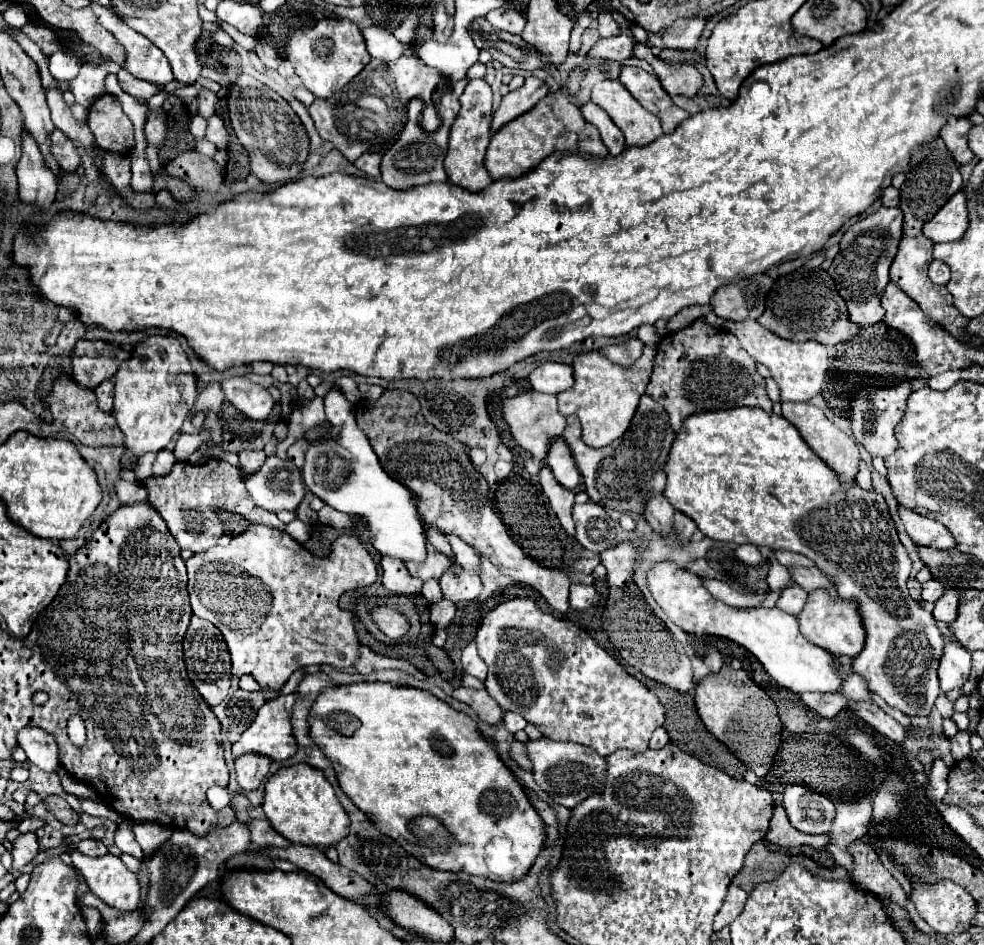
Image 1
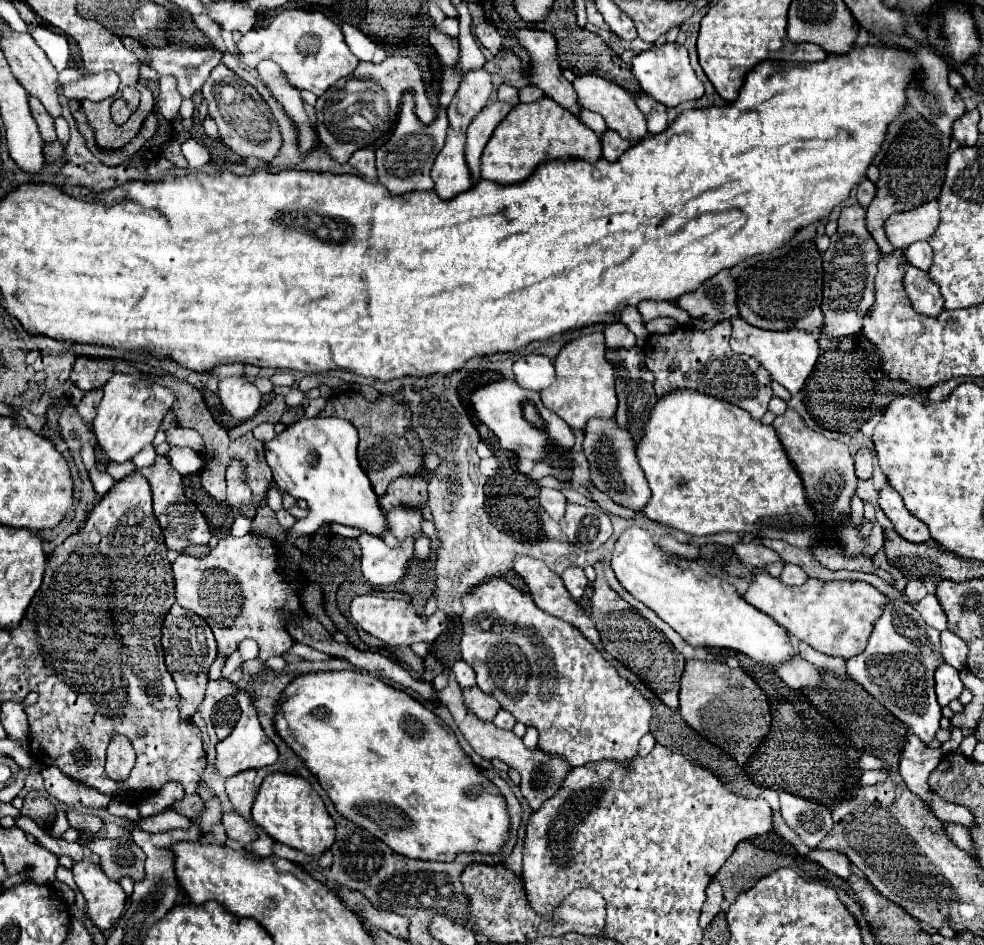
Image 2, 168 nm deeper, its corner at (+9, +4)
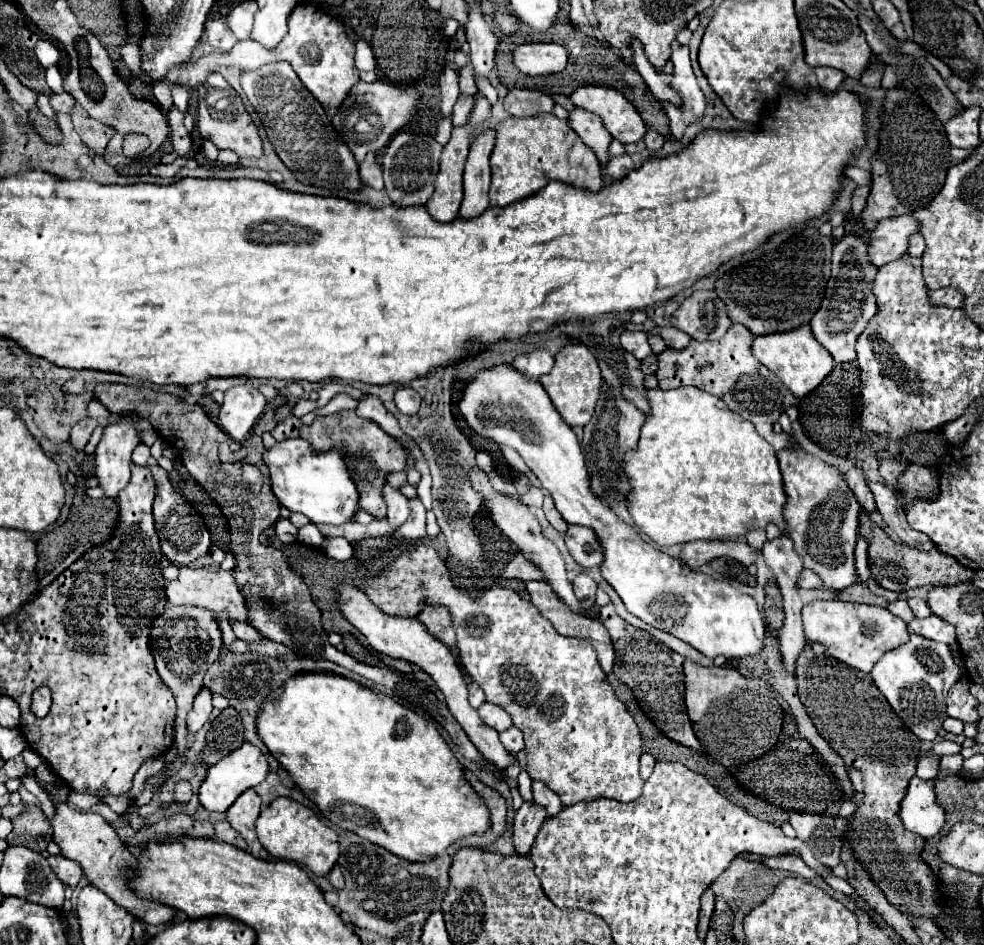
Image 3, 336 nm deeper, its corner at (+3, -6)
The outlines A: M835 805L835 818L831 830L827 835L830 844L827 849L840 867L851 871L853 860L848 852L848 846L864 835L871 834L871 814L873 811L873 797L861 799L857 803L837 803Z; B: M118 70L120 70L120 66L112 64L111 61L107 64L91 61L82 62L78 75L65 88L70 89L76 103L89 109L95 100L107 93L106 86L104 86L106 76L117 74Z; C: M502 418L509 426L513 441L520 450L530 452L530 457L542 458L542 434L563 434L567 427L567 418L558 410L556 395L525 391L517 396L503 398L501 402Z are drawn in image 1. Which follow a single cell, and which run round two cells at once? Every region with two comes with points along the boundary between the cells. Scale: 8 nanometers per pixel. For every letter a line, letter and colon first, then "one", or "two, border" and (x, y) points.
A: one
B: one
C: one

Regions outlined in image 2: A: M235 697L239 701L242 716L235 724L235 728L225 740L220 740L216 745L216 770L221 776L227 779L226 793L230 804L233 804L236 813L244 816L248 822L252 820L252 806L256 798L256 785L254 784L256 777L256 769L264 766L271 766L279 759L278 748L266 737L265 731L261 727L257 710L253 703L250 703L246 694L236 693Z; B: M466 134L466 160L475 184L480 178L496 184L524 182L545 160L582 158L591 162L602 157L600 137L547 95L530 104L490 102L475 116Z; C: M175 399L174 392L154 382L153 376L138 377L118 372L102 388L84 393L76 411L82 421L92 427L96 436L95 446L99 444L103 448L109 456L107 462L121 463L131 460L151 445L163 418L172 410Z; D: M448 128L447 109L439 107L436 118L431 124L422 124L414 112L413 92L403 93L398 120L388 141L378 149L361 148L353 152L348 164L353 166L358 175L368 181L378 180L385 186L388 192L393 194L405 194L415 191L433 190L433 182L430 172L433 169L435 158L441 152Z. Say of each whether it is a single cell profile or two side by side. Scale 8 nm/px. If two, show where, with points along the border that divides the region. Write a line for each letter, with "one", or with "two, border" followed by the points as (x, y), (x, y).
A: two, border (255, 769), (250, 767), (246, 770), (238, 771), (227, 779)
B: two, border (516, 105), (497, 124), (484, 145), (479, 158), (480, 177)
C: two, border (102, 388), (100, 402), (96, 408), (91, 425)
D: two, border (375, 150), (373, 152), (375, 154), (377, 179)

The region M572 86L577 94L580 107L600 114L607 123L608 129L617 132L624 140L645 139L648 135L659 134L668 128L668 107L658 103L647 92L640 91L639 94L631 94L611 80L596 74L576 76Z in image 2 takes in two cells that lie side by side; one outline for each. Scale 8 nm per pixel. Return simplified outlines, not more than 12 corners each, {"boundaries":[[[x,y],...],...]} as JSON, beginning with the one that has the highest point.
{"boundaries":[[[596,74],[576,76],[580,107],[630,141],[648,137],[634,94]],[[647,92],[634,94],[648,135],[668,128],[668,107]]]}

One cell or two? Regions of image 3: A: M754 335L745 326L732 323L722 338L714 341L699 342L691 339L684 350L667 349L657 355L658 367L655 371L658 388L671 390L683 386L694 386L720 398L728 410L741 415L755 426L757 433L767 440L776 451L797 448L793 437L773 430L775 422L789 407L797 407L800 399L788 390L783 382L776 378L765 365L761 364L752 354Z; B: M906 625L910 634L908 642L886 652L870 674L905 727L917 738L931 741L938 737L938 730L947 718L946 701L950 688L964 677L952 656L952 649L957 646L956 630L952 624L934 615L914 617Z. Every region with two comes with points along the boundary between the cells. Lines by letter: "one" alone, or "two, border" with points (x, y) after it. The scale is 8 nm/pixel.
A: one
B: two, border (910, 634), (915, 633), (922, 637), (946, 643), (952, 648)

